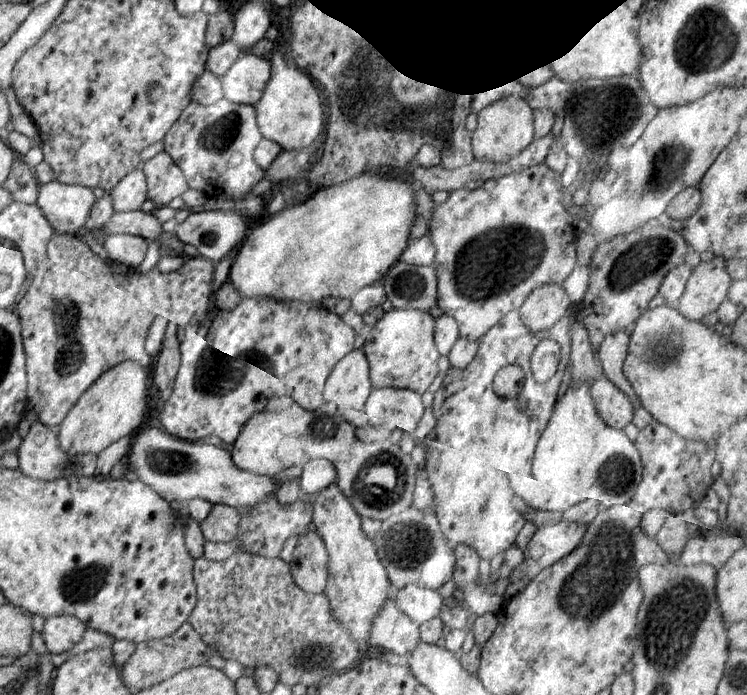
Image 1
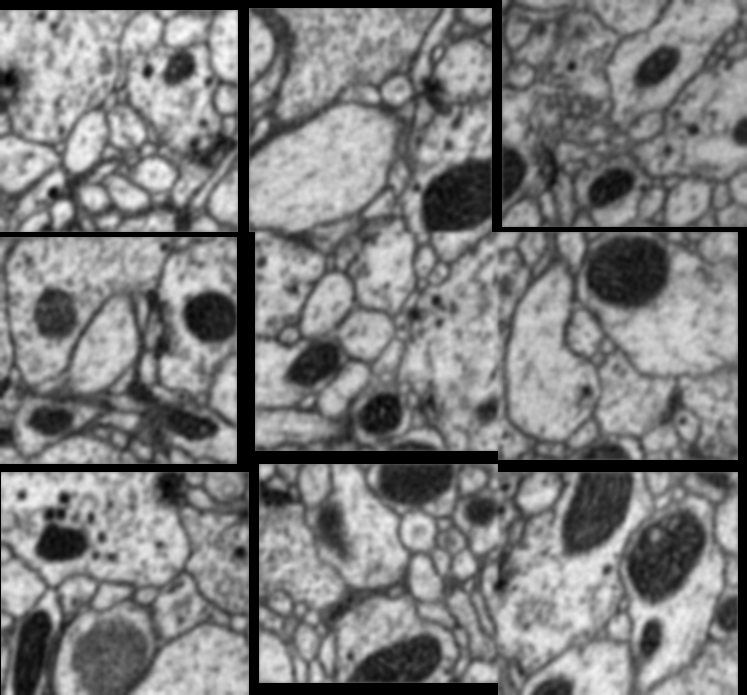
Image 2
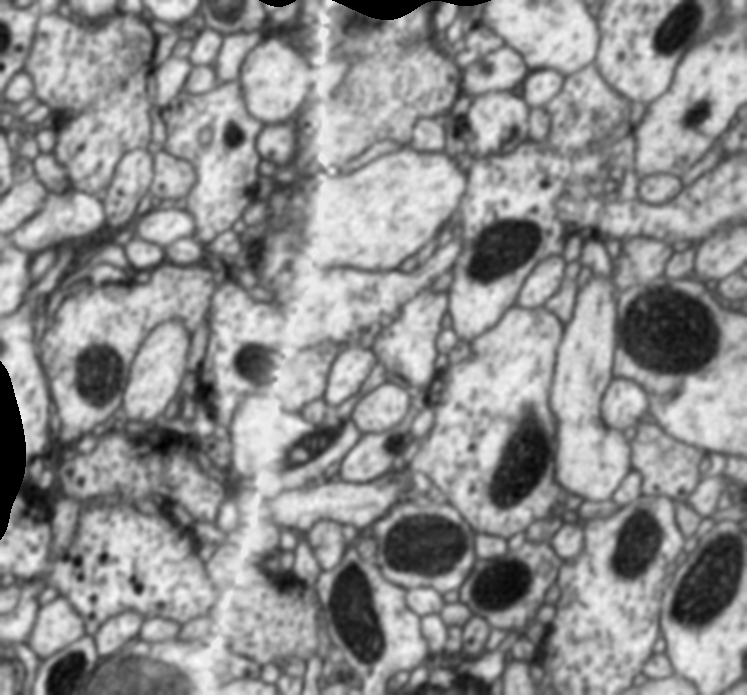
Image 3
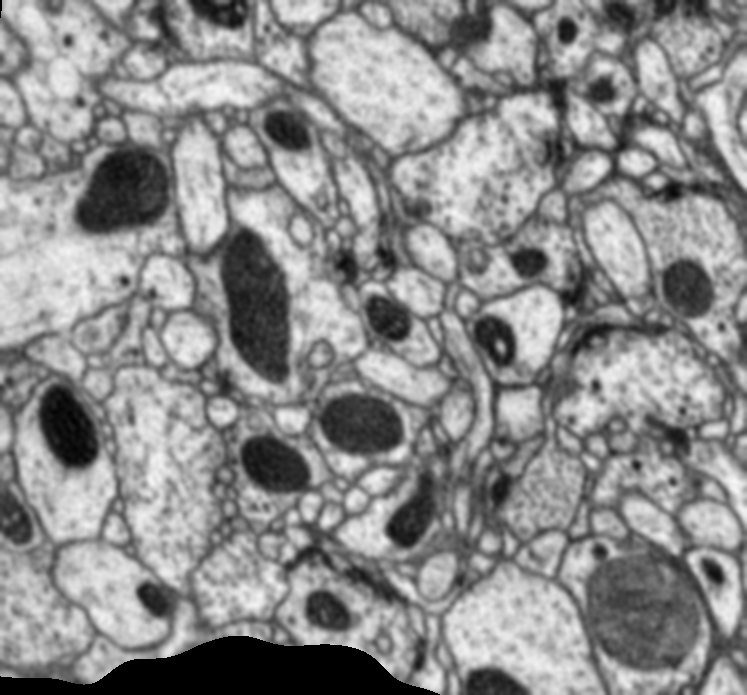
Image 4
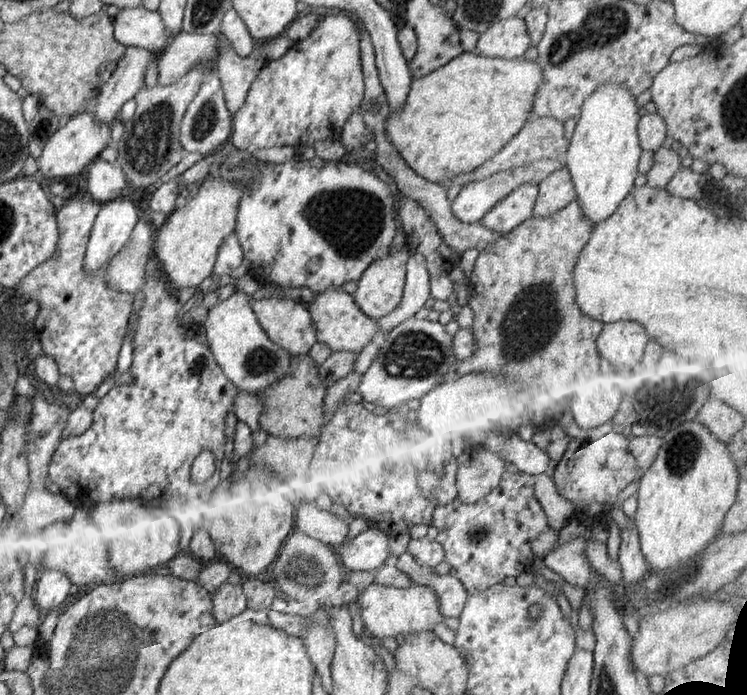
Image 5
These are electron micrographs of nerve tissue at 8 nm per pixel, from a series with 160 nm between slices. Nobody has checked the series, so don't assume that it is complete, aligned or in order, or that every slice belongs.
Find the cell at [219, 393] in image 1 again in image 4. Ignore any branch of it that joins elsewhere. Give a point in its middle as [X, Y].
[544, 253]

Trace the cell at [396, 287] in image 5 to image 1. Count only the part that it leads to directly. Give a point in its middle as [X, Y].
[345, 387]

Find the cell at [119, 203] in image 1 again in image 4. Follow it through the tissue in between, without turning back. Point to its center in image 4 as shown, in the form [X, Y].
[657, 81]

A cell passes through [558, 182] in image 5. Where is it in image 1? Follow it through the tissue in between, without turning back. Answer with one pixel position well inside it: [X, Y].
[541, 309]

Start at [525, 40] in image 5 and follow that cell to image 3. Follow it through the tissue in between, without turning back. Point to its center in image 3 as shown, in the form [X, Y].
[496, 122]

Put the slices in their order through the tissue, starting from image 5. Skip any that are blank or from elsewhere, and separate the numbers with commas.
5, 4, 3, 2, 1

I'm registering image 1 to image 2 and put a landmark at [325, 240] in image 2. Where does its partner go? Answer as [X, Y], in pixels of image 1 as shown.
[354, 318]

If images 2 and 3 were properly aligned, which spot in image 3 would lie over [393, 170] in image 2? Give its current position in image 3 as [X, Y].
[421, 227]

